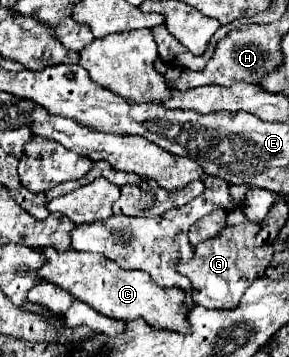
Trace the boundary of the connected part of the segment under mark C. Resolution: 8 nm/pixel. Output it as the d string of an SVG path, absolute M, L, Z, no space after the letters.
M41 249L47 255L47 263L39 269L39 275L55 283L63 289L67 289L75 299L91 305L105 317L121 319L121 321L133 321L143 319L147 325L155 329L171 329L171 331L187 331L187 313L189 309L183 305L185 293L179 287L163 289L151 281L149 273L143 271L125 271L113 261L107 261L107 257L101 257L99 253L83 253L75 249L67 251L55 251L55 249Z

